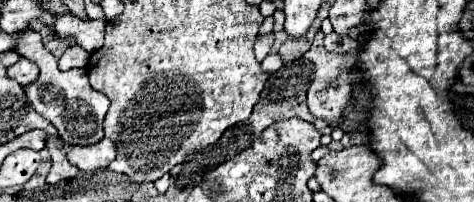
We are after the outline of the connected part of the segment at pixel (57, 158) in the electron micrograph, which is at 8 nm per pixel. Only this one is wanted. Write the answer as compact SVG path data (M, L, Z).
M48 142L46 146L48 146L50 158L52 158L52 170L50 170L48 176L46 176L46 182L48 182L48 184L56 184L56 182L60 182L60 180L74 178L74 176L80 172L74 164L70 164L70 160L66 158L66 152L64 152L64 150L58 150L52 142Z

